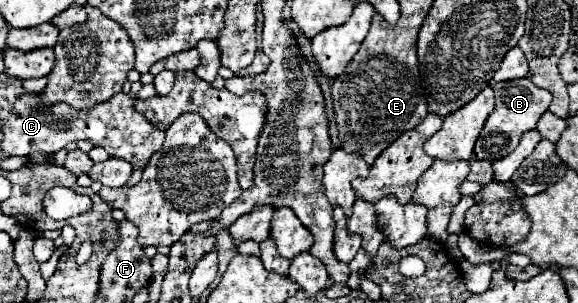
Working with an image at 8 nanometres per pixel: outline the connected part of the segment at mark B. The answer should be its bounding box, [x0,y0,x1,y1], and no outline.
[473,78,551,160]

